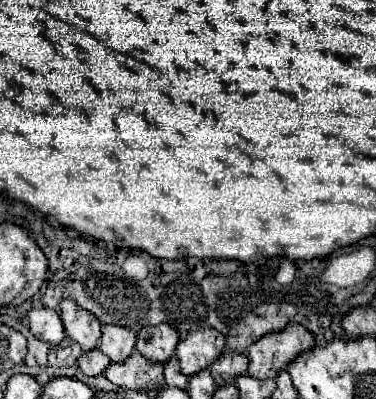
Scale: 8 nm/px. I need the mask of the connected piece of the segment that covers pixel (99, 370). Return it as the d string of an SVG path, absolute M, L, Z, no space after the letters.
M94 348L90 352L84 352L78 358L78 368L86 376L100 376L100 374L104 374L104 370L108 368L108 364L110 364L110 358L106 354L102 354L98 348Z

